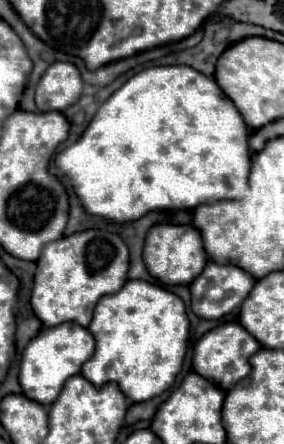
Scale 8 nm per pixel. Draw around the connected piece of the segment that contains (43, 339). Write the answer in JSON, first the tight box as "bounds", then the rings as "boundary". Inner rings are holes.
{"bounds":[18,323,94,405],"boundary":[[[64,323],[52,329],[44,329],[30,341],[30,345],[22,353],[20,375],[18,375],[22,393],[32,401],[38,401],[40,405],[54,403],[58,393],[62,391],[64,381],[72,375],[78,375],[82,365],[92,357],[92,353],[94,353],[94,337],[90,337],[88,329],[74,323]]]}

